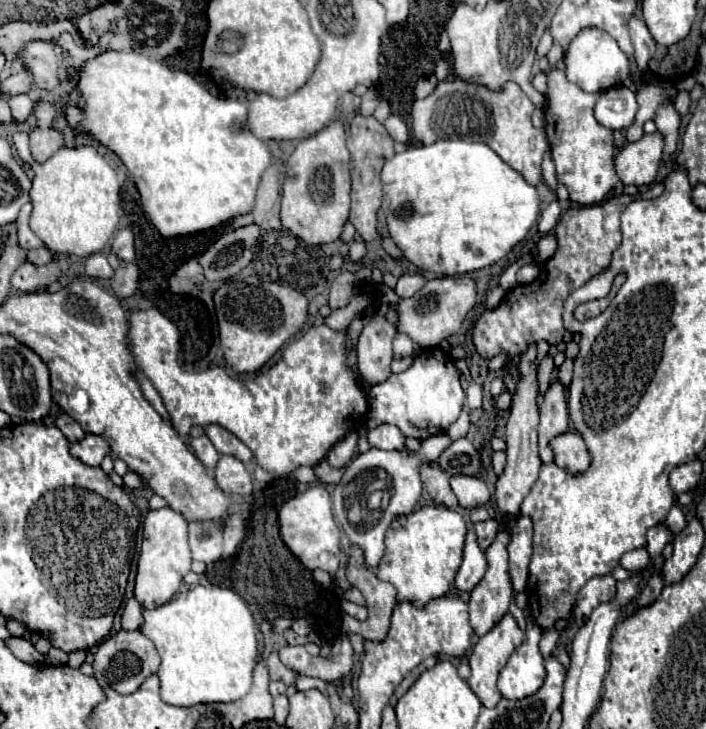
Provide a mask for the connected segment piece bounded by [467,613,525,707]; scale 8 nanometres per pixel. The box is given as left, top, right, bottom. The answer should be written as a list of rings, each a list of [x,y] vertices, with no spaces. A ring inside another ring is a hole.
[[[507,613],[485,637],[481,637],[477,641],[477,645],[473,647],[473,653],[469,657],[469,665],[471,665],[471,675],[467,679],[471,691],[479,697],[483,707],[495,707],[495,703],[501,701],[501,693],[497,689],[497,679],[499,679],[499,671],[507,665],[507,659],[511,657],[511,653],[523,643],[525,633],[517,627],[515,619]]]

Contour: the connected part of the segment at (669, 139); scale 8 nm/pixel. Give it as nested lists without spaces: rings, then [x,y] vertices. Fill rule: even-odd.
[[[667,103],[667,105],[657,109],[655,125],[665,141],[663,163],[673,163],[673,155],[677,151],[677,141],[679,141],[679,125],[681,125],[681,117],[675,111],[673,103]]]

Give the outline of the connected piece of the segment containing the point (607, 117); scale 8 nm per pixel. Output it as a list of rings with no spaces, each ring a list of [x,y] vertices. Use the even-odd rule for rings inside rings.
[[[611,87],[599,93],[595,105],[595,119],[613,131],[625,131],[637,115],[637,99],[629,87]]]

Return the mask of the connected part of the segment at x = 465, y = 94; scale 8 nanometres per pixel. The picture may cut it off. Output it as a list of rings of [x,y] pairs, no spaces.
[[[453,79],[441,81],[429,97],[413,103],[411,127],[413,137],[423,145],[431,145],[439,139],[467,139],[471,143],[487,143],[509,167],[515,167],[515,171],[519,171],[527,183],[537,187],[543,181],[541,161],[543,153],[549,149],[549,141],[543,129],[533,127],[533,109],[533,103],[515,83],[507,83],[501,93],[493,93],[487,87]]]

